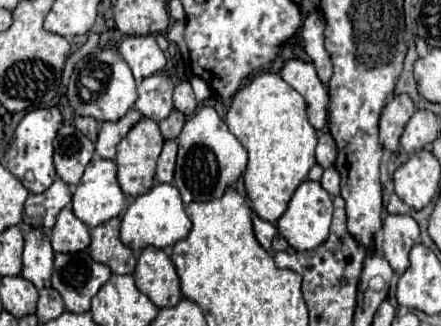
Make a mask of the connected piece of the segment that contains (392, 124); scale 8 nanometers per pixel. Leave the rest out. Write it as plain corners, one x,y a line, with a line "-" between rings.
408,95
392,97
380,117
380,143
384,149
398,153
400,151
400,135
406,127
406,121
416,113
416,107

